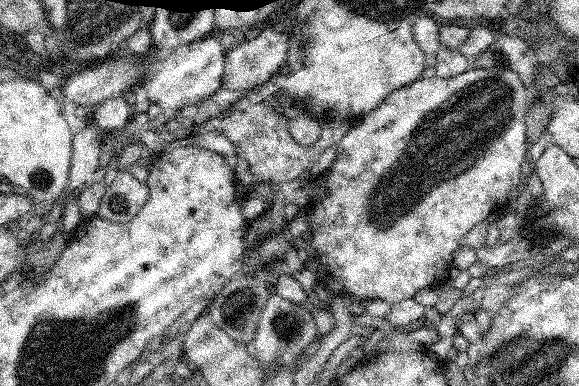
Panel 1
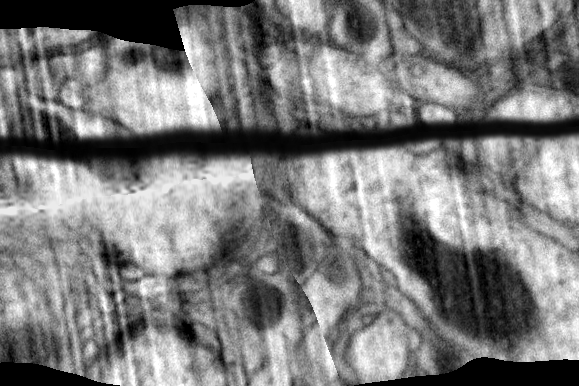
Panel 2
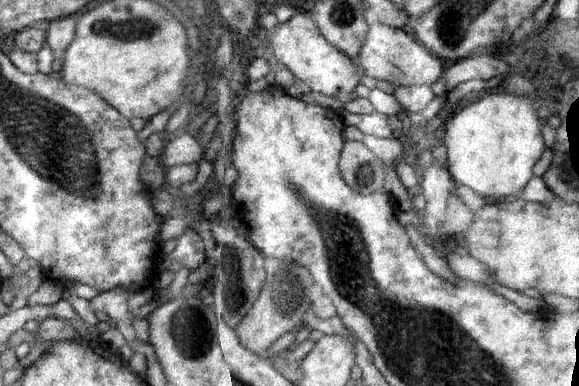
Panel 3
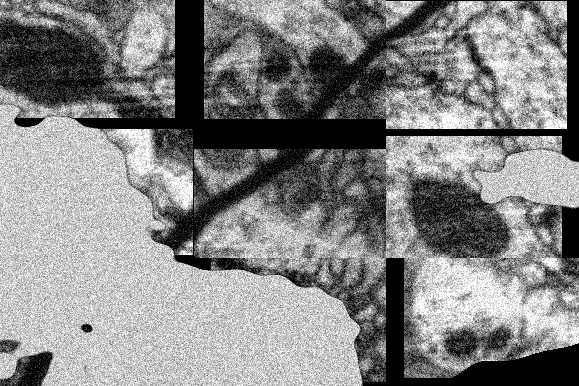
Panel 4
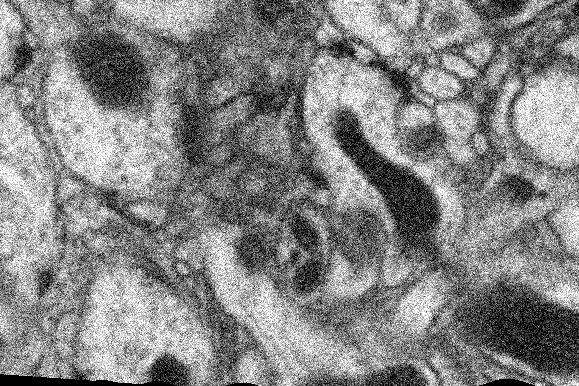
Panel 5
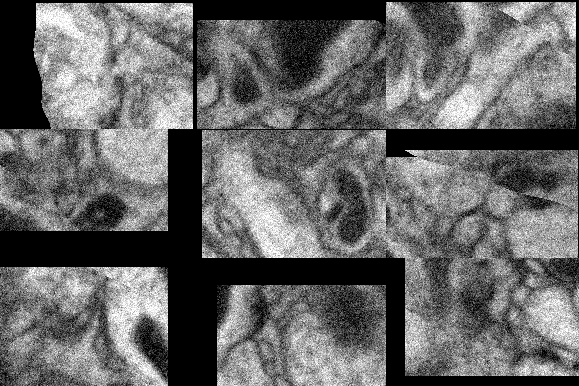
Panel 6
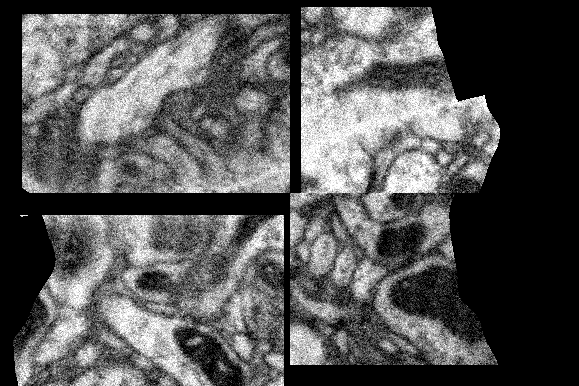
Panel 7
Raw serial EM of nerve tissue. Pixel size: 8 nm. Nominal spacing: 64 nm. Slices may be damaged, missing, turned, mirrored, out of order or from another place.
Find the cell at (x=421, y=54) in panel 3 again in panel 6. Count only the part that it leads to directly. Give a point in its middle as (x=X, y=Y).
(x=246, y=90)

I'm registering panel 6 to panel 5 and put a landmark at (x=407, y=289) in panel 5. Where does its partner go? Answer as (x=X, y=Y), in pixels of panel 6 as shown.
(x=441, y=103)

